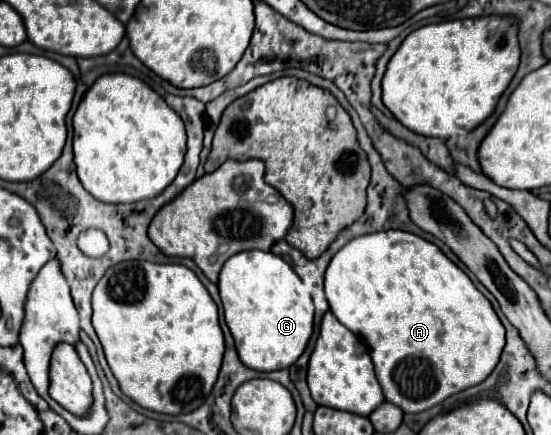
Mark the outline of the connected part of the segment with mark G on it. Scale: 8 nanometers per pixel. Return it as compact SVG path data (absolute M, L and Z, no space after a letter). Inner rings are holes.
M245 251L229 257L219 275L225 321L233 333L239 359L257 371L277 371L293 365L313 333L313 299L293 267L267 251Z

